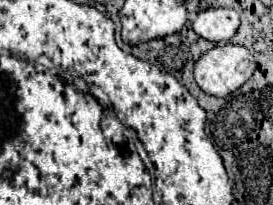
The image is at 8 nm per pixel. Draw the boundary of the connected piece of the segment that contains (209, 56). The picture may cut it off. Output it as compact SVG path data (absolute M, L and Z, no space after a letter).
M215 46L197 60L195 82L205 94L225 98L253 76L255 66L255 58L245 46Z

